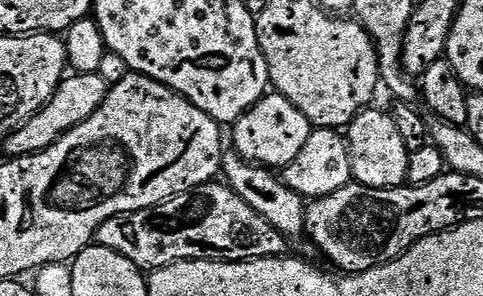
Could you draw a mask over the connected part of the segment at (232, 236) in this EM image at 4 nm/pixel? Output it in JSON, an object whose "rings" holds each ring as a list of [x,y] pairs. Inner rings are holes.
{"rings":[[[224,181],[204,183],[181,195],[167,199],[151,207],[147,213],[135,211],[118,217],[110,217],[96,230],[95,242],[106,249],[114,249],[114,253],[122,253],[122,257],[130,257],[140,270],[151,273],[158,267],[169,267],[172,263],[181,263],[184,259],[215,259],[225,263],[246,263],[261,258],[260,246],[264,246],[263,254],[268,257],[277,254],[272,242],[278,238],[278,232],[254,209],[250,209],[247,201],[238,192],[232,190]]]}

